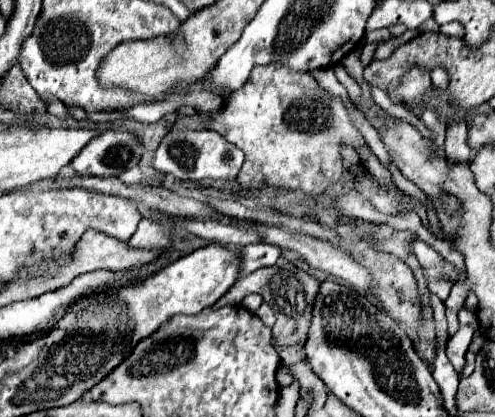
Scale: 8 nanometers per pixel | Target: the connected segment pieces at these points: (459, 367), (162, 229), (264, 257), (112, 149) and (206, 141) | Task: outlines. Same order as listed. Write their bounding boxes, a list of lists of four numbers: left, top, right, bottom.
[[446,325,476,375],[130,219,170,249],[240,243,282,275],[70,129,144,177],[154,129,244,181]]

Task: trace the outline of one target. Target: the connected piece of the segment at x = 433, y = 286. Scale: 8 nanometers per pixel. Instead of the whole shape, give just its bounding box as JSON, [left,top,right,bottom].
[428,281,452,301]

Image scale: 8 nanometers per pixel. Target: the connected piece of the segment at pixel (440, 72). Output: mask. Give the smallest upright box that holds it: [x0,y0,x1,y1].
[431,66,449,91]

